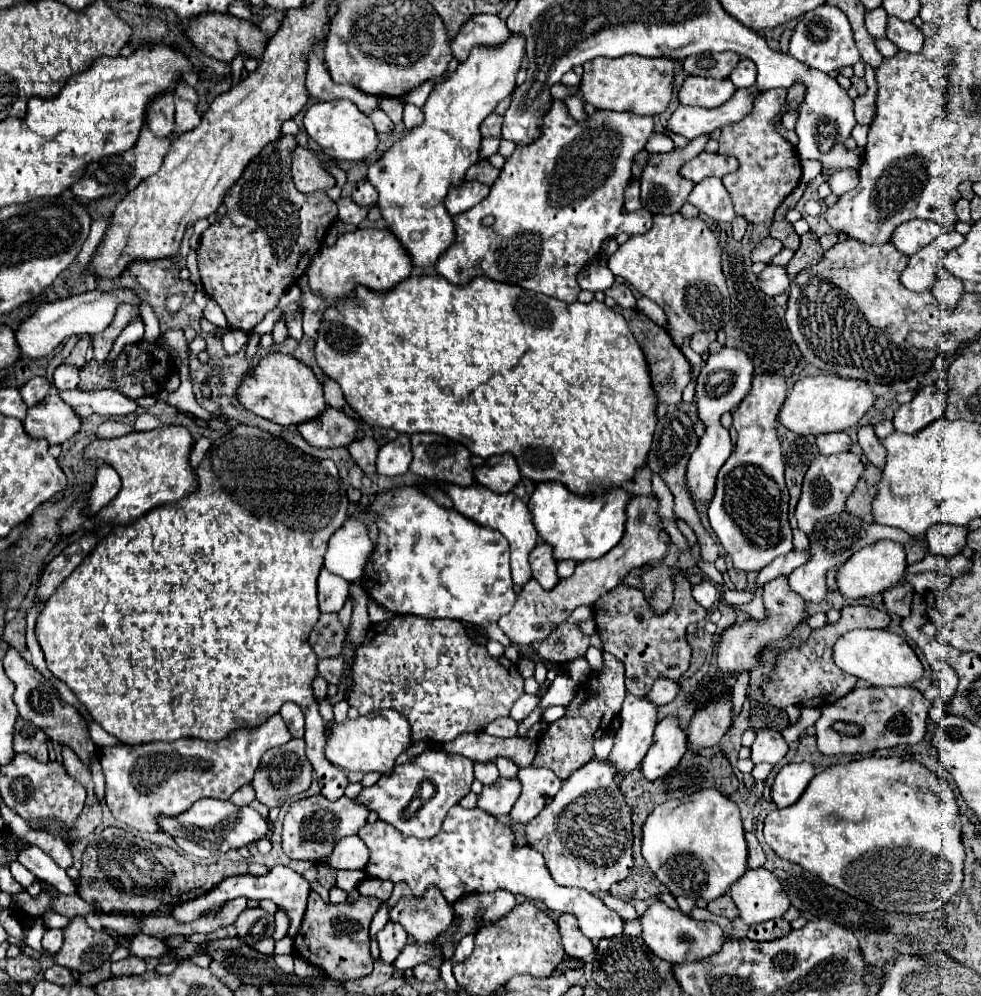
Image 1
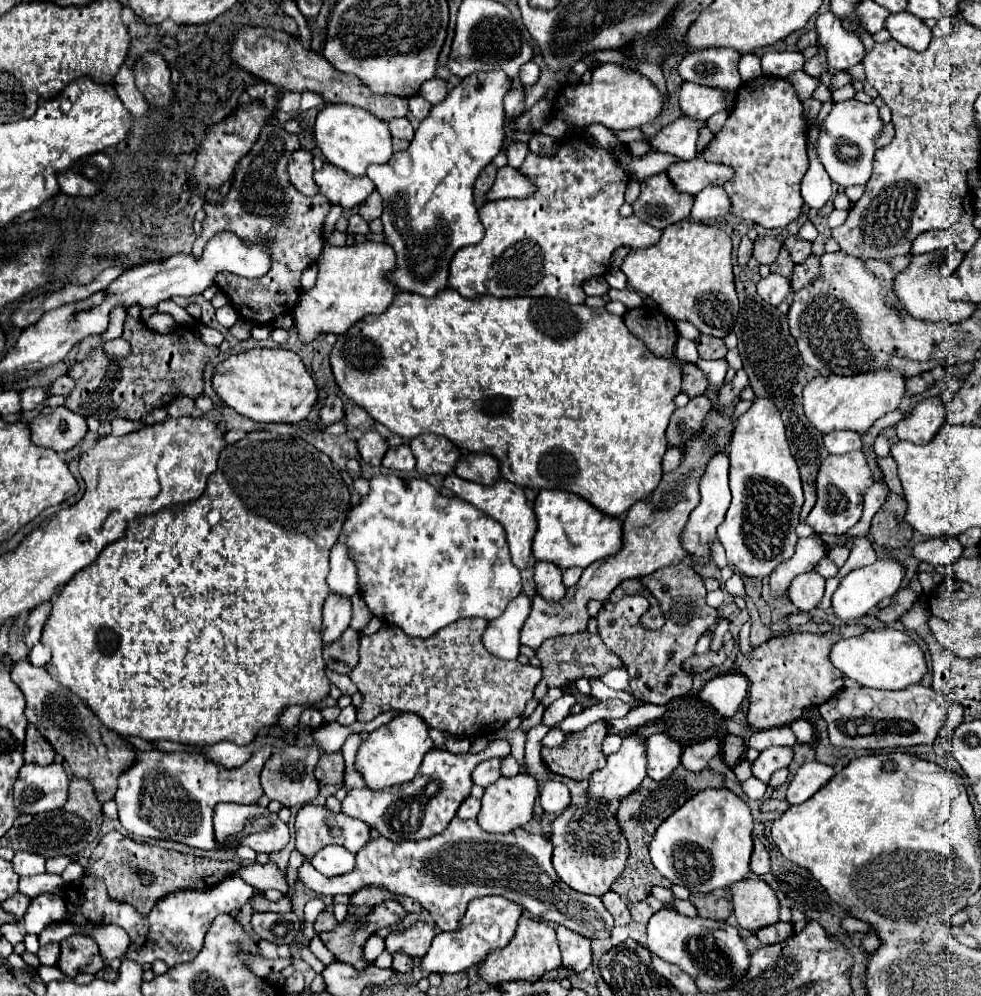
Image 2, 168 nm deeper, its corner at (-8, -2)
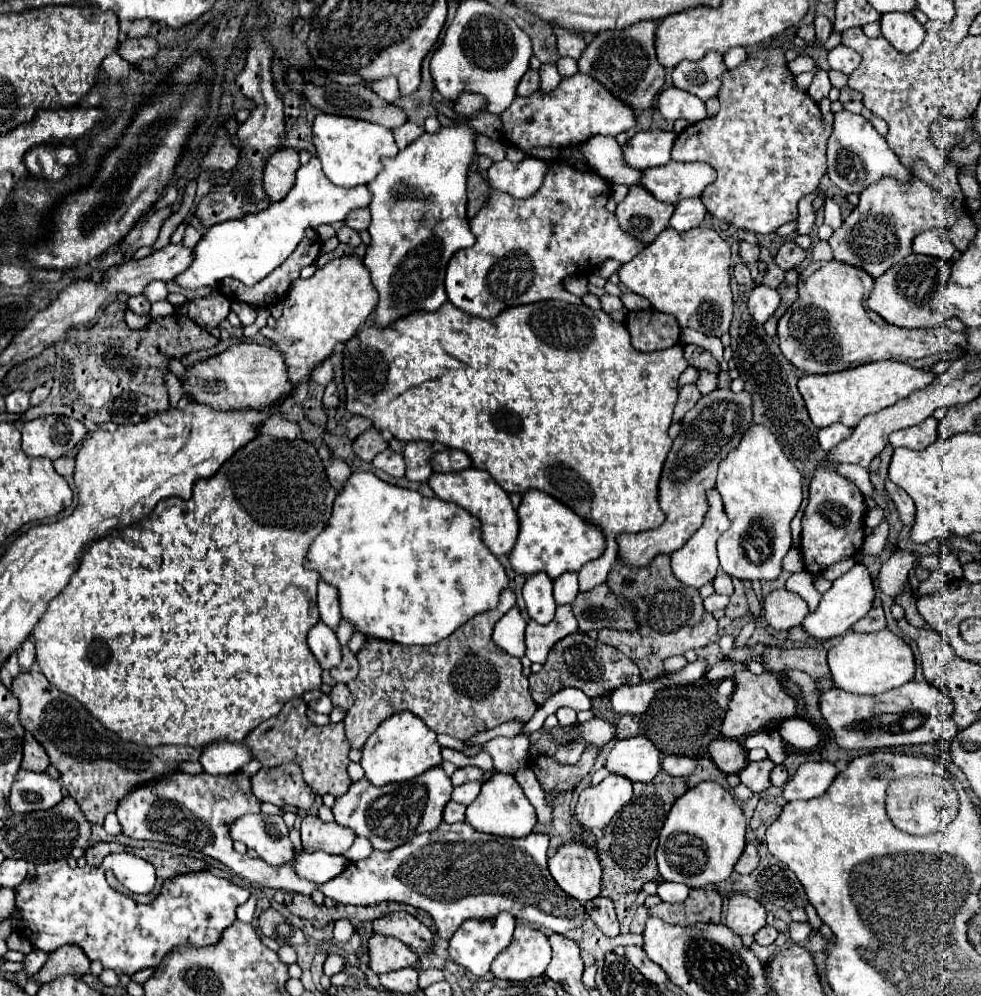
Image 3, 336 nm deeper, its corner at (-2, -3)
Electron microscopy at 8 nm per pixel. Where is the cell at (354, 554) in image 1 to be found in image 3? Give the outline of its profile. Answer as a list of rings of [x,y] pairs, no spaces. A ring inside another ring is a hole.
[[[324,581],[318,585],[318,611],[320,611],[320,621],[328,625],[332,631],[338,629],[340,617],[338,617],[338,593],[330,589]]]

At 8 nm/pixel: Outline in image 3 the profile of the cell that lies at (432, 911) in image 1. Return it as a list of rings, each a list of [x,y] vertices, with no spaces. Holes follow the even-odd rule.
[[[374,933],[368,941],[368,957],[370,957],[368,969],[374,971],[376,975],[418,965],[416,953],[408,949],[402,941],[378,933]]]

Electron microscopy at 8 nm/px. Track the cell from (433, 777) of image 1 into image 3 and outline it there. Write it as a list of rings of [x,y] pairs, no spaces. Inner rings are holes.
[[[430,769],[424,777],[416,777],[408,783],[392,783],[384,787],[372,785],[366,777],[352,783],[350,789],[336,799],[332,811],[338,825],[352,829],[358,837],[366,837],[374,849],[392,851],[412,839],[412,835],[420,835],[424,831],[434,831],[442,823],[442,811],[452,795],[450,777],[438,769]]]

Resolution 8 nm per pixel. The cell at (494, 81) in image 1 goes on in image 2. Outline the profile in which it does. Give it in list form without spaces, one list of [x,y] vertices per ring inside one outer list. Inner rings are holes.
[[[494,70],[494,72],[472,72],[472,74],[470,74],[468,78],[464,78],[442,102],[438,102],[438,104],[432,106],[428,118],[424,118],[424,120],[420,122],[420,126],[418,126],[418,130],[416,130],[416,134],[414,134],[414,138],[412,138],[412,142],[408,144],[406,150],[396,152],[396,154],[390,158],[390,162],[386,162],[386,164],[382,164],[382,166],[372,166],[372,168],[368,168],[366,174],[368,174],[368,178],[376,184],[376,190],[380,192],[380,196],[382,196],[382,200],[384,200],[384,212],[382,212],[380,220],[382,220],[382,224],[384,224],[386,244],[390,244],[390,246],[396,250],[396,256],[398,256],[398,260],[396,260],[398,268],[390,274],[390,282],[394,282],[394,286],[396,286],[398,290],[416,292],[416,294],[420,294],[420,296],[434,296],[438,290],[446,288],[448,264],[450,264],[452,256],[456,254],[456,250],[460,250],[460,248],[464,248],[464,246],[470,246],[470,244],[476,244],[476,242],[482,240],[484,230],[482,230],[482,224],[478,222],[478,210],[476,210],[476,206],[474,206],[474,192],[472,192],[472,190],[474,190],[474,182],[476,182],[478,174],[482,172],[482,168],[488,166],[488,164],[494,160],[494,156],[502,150],[502,144],[504,144],[504,108],[502,108],[502,102],[504,102],[504,96],[506,96],[512,88],[514,88],[514,82],[512,82],[502,70]]]

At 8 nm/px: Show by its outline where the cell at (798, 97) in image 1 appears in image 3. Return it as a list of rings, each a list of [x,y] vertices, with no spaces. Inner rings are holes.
[[[820,15],[814,19],[814,27],[816,27],[816,45],[822,45],[832,33],[832,21],[828,17]]]

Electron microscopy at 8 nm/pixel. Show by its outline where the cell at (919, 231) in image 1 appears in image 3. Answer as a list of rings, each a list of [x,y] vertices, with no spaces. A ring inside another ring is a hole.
[[[926,231],[914,239],[914,253],[932,255],[932,257],[940,257],[944,261],[950,261],[950,259],[954,259],[956,247],[952,241],[940,237],[938,231]]]

